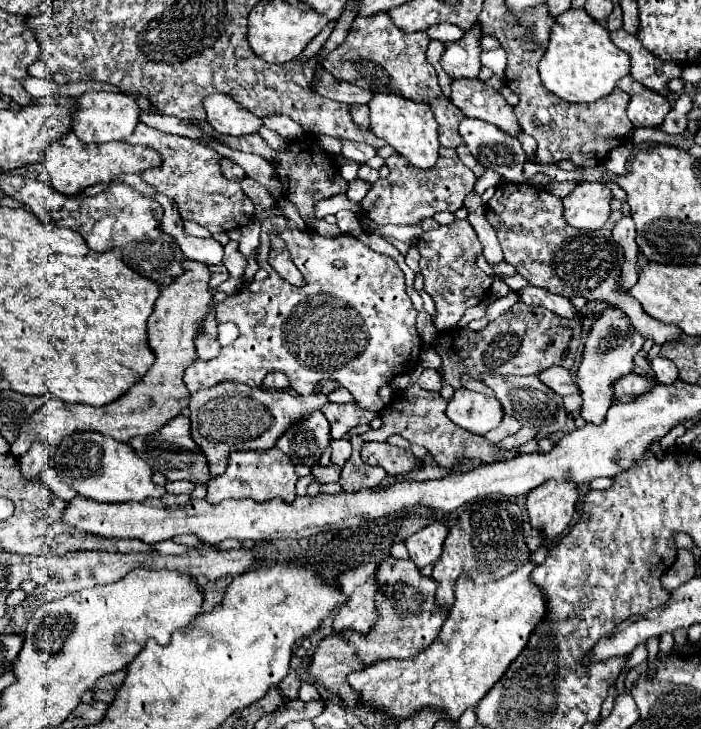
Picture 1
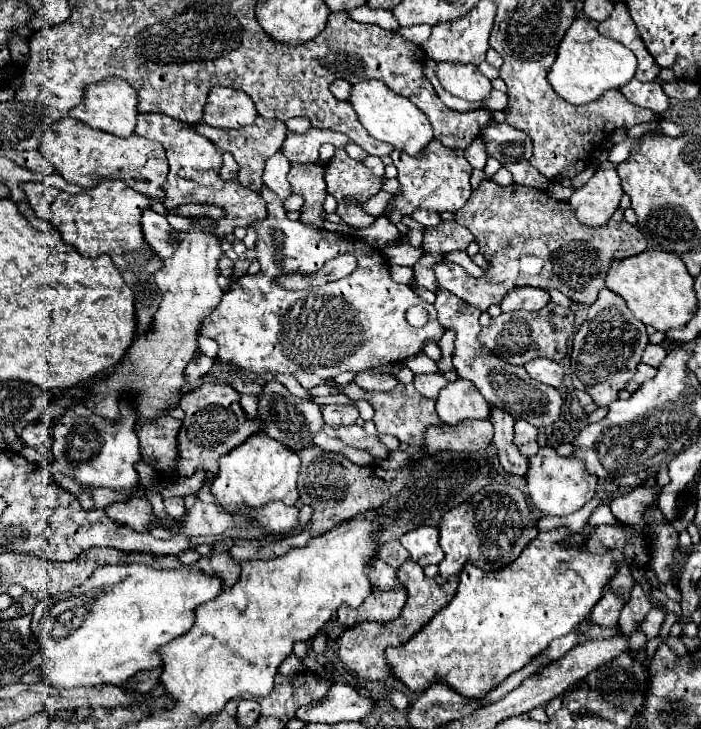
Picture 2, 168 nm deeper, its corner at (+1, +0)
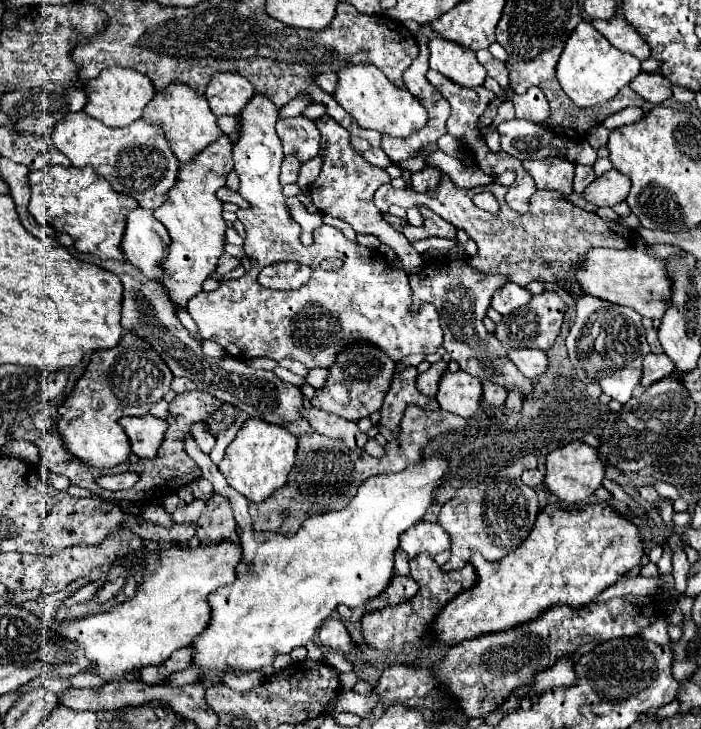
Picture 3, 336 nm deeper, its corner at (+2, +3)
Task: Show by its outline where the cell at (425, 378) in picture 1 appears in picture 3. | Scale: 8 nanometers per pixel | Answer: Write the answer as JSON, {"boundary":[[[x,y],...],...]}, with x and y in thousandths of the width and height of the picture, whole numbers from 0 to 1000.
{"boundary":[[[628,494],[625,499],[616,499],[608,510],[602,510],[602,513],[593,519],[593,532],[596,532],[602,540],[619,546],[622,538],[625,538],[625,527],[628,527],[628,519],[633,516],[633,510],[636,510],[636,497]]]}

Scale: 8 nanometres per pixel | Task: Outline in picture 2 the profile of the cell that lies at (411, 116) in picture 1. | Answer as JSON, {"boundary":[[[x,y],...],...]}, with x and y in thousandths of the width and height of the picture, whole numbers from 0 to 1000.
{"boundary":[[[544,111],[506,114],[501,119],[498,141],[506,150],[515,171],[521,174],[521,180],[529,188],[535,188],[541,193],[549,193],[549,196],[561,199],[569,207],[578,207],[583,213],[598,213],[601,204],[618,191],[618,177],[615,177],[615,169],[606,160],[606,155],[598,147],[592,147],[583,136],[561,128]]]}

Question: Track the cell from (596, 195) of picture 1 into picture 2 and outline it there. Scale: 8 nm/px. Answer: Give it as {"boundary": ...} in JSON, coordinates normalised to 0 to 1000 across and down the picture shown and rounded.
{"boundary":[[[874,229],[852,232],[852,237],[829,259],[820,259],[812,281],[817,284],[823,300],[840,311],[863,309],[866,300],[883,284],[889,270],[889,257],[883,240]]]}

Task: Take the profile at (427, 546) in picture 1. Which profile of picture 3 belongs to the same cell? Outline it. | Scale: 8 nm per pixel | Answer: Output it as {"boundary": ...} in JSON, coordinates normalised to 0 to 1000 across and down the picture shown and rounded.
{"boundary":[[[599,713],[599,719],[571,735],[571,752],[582,760],[582,765],[593,765],[596,760],[622,763],[642,752],[642,738],[628,719]]]}

